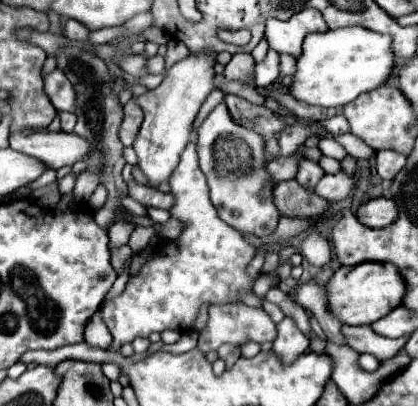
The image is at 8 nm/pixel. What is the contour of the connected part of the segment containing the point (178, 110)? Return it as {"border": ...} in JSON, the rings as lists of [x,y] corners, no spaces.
{"border":[[[202,51],[202,53],[190,53],[186,59],[174,63],[166,79],[152,91],[148,91],[142,97],[136,97],[138,105],[144,111],[144,123],[140,127],[140,133],[134,141],[134,151],[140,159],[140,169],[144,175],[150,179],[150,185],[156,187],[158,183],[164,183],[170,179],[170,173],[176,169],[180,161],[180,153],[190,141],[192,133],[192,123],[214,89],[214,69],[212,65],[216,63],[216,53],[212,51]]]}

